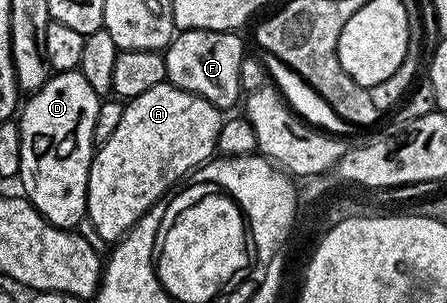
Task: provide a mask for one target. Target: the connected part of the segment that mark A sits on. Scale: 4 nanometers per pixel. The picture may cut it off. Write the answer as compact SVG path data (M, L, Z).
M167 81L127 100L122 121L118 121L118 129L114 129L114 133L110 133L107 141L95 148L92 164L88 170L86 219L89 224L92 222L92 227L96 230L95 238L105 239L108 245L123 239L131 227L151 207L161 202L185 176L213 158L218 151L217 143L222 124L220 115L222 115L221 108Z

